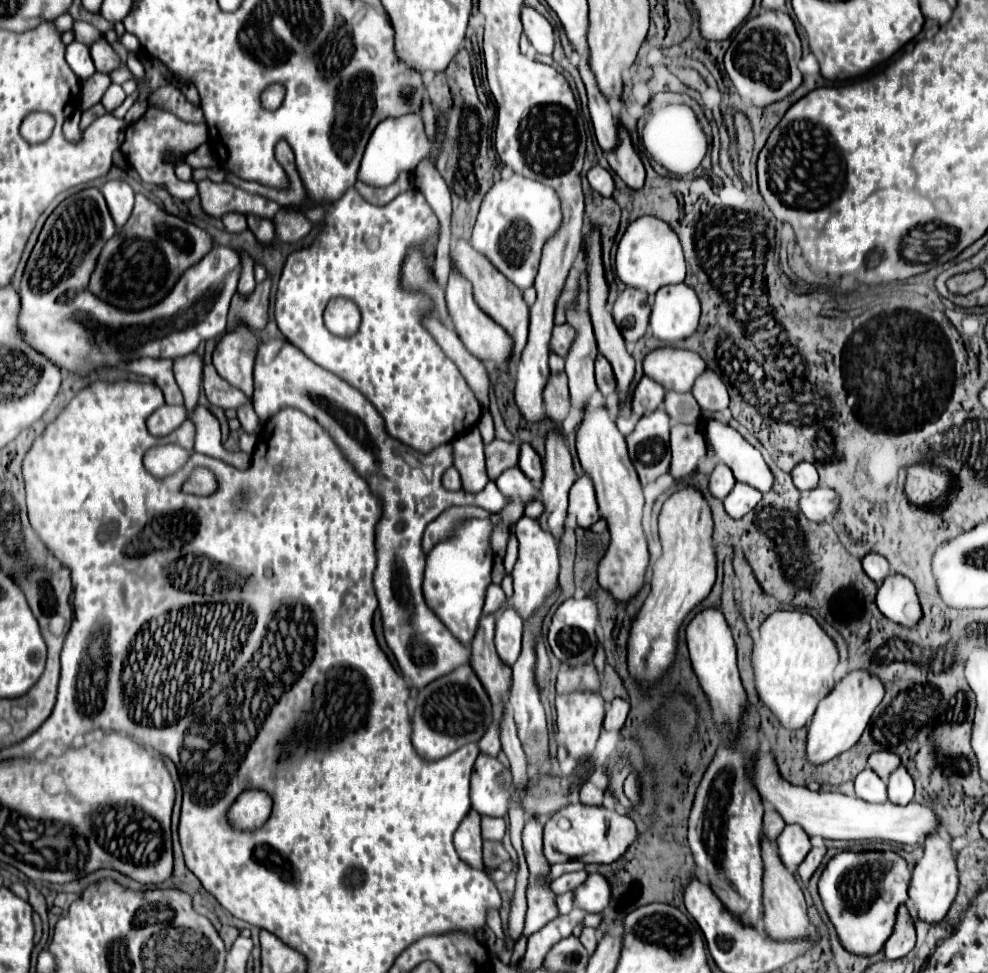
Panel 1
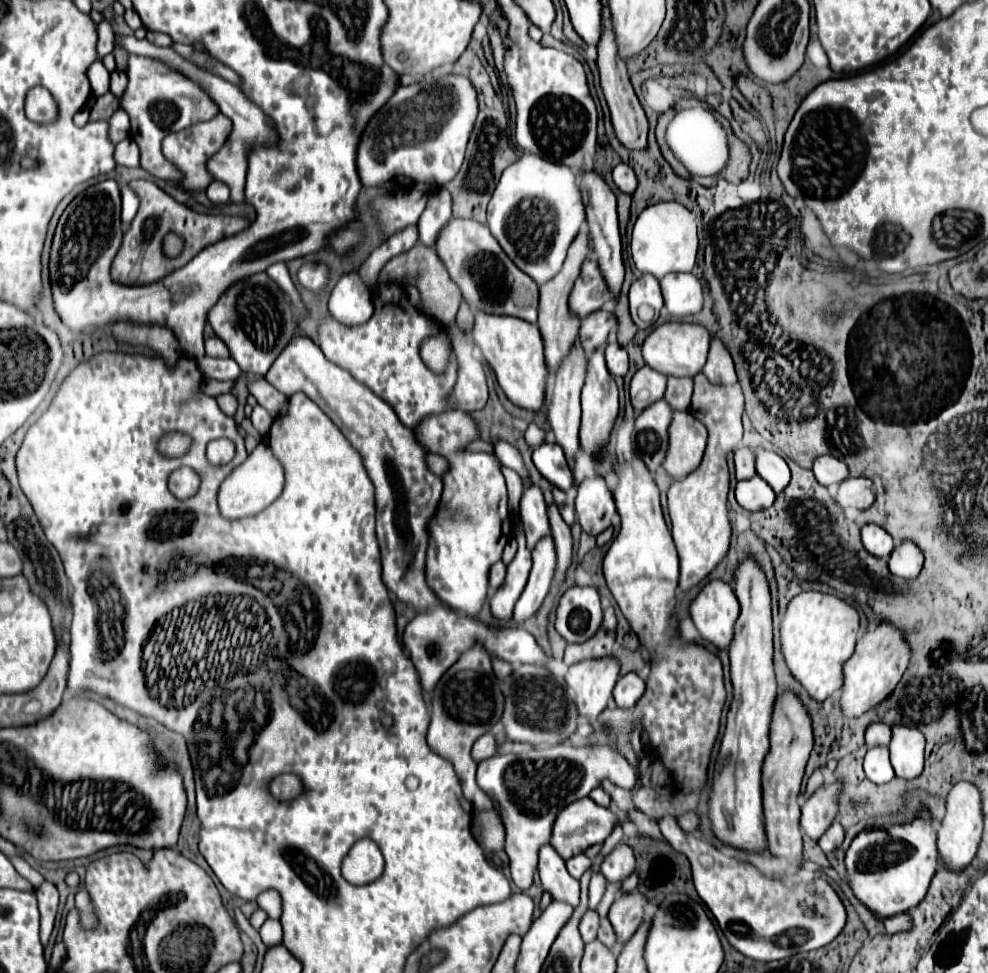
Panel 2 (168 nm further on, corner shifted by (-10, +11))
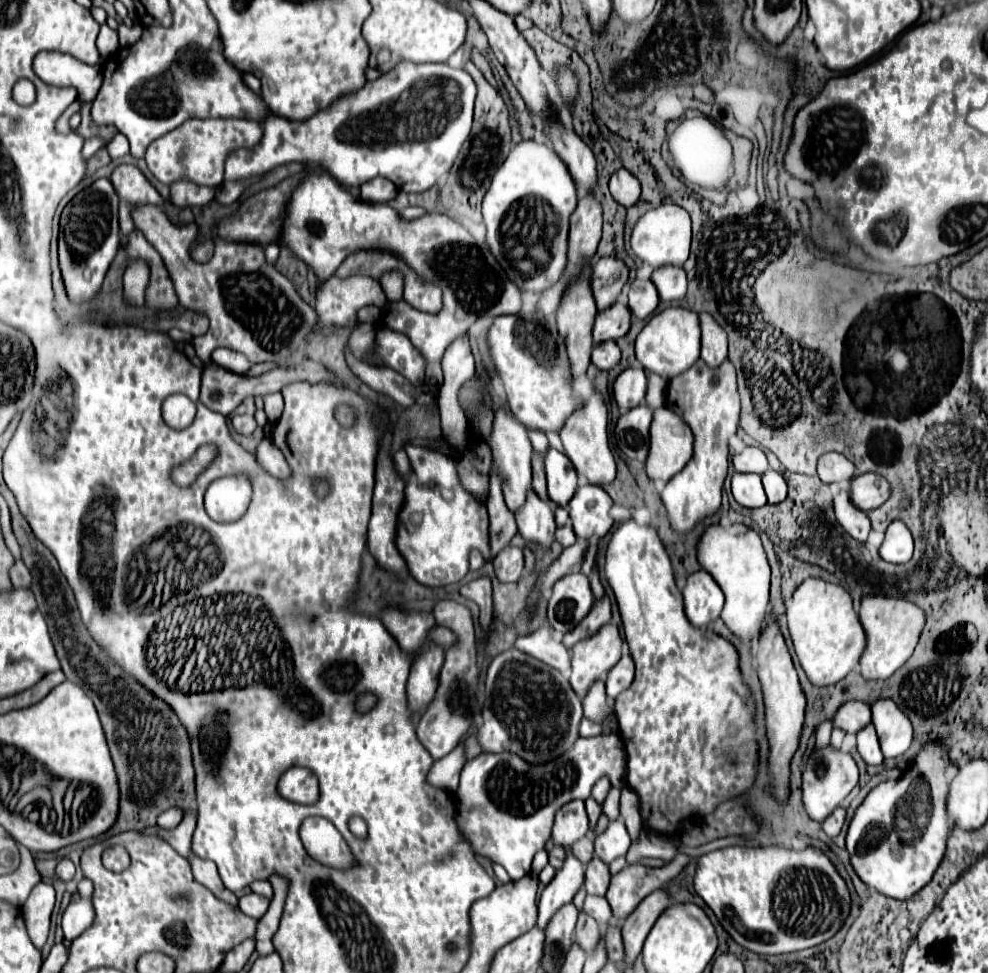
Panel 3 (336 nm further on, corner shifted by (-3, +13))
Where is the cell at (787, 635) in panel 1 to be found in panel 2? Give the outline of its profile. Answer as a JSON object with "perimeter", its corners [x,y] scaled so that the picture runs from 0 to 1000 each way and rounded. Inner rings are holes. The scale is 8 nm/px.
{"perimeter":[[[814,607],[800,618],[789,640],[789,663],[796,686],[824,720],[838,718],[852,706],[852,683],[862,675],[870,636],[864,624],[844,612]]]}

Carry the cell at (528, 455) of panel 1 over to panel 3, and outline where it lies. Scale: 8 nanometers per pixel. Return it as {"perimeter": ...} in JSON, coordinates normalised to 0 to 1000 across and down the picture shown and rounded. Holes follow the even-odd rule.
{"perimeter":[[[556,461],[552,468],[552,484],[554,484],[554,507],[556,513],[572,521],[578,515],[578,509],[584,505],[584,486],[574,468],[564,461]]]}

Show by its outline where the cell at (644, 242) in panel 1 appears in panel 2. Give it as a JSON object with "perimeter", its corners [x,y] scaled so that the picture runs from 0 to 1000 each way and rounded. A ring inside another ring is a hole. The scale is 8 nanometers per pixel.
{"perimeter":[[[664,209],[654,213],[642,229],[638,258],[644,276],[648,281],[658,281],[664,287],[682,279],[700,279],[706,258],[704,227],[700,219],[688,209]]]}

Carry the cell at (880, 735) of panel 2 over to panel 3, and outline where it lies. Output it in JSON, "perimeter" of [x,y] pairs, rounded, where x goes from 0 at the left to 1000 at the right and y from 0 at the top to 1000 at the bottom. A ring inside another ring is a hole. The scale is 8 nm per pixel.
{"perimeter":[[[871,720],[853,723],[853,727],[849,727],[843,739],[843,745],[857,751],[859,755],[865,755],[878,743],[882,743],[882,729],[878,723],[871,723]]]}

